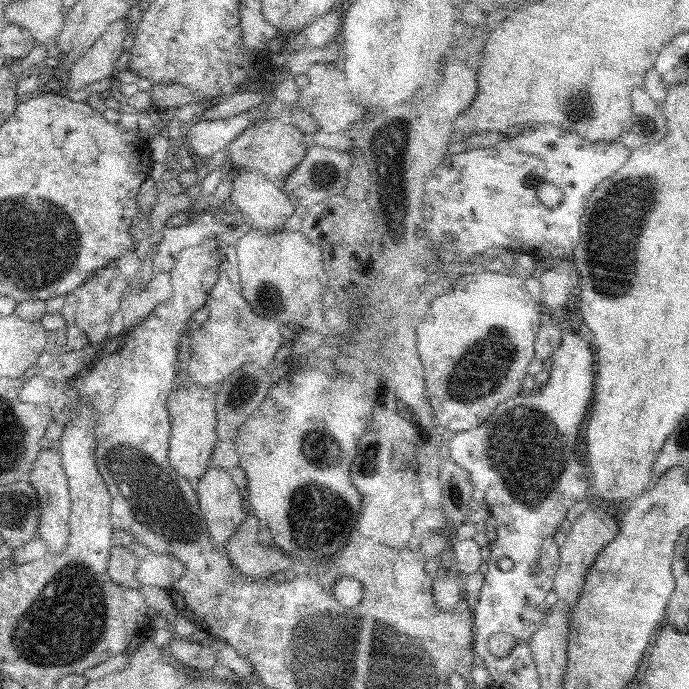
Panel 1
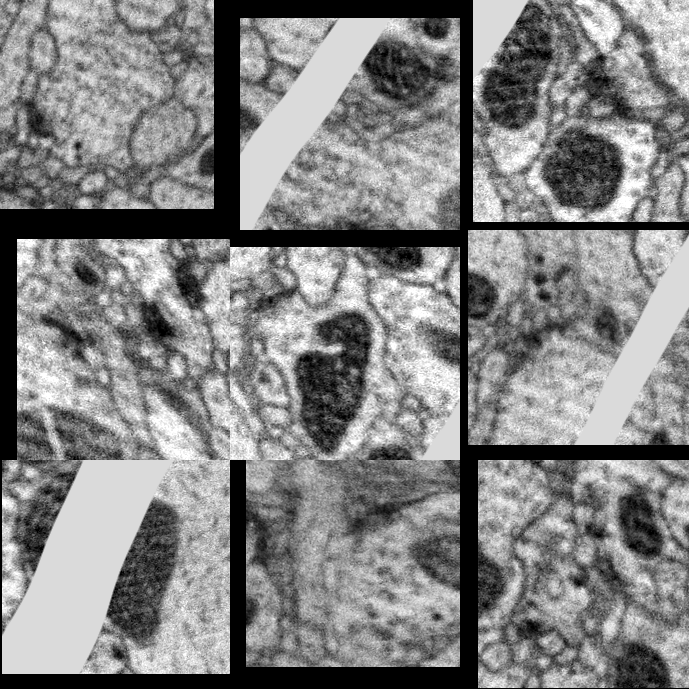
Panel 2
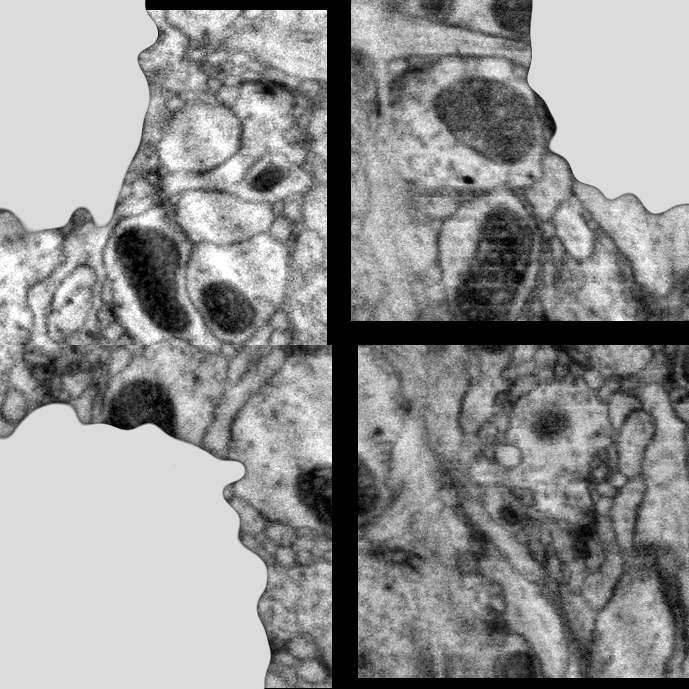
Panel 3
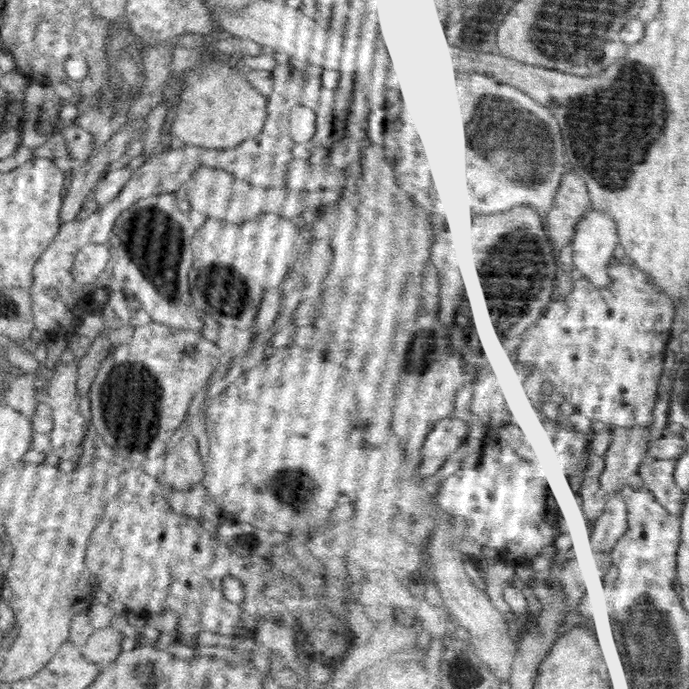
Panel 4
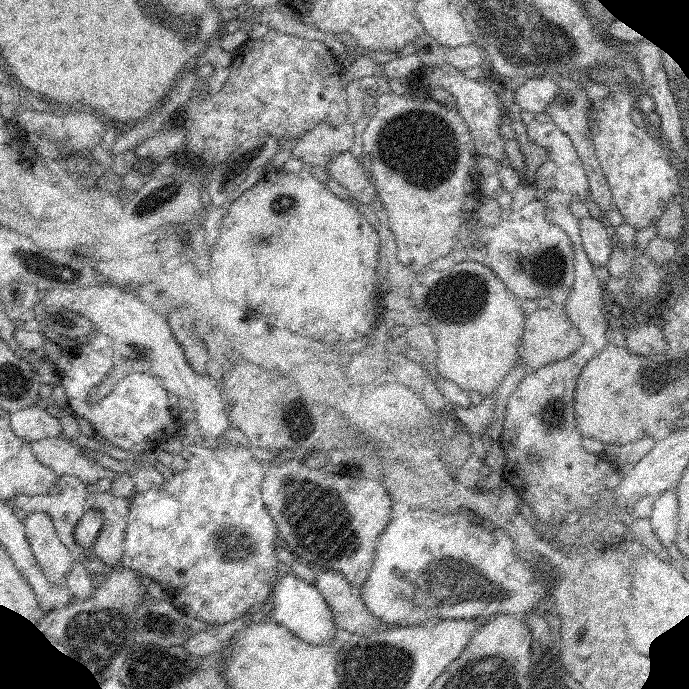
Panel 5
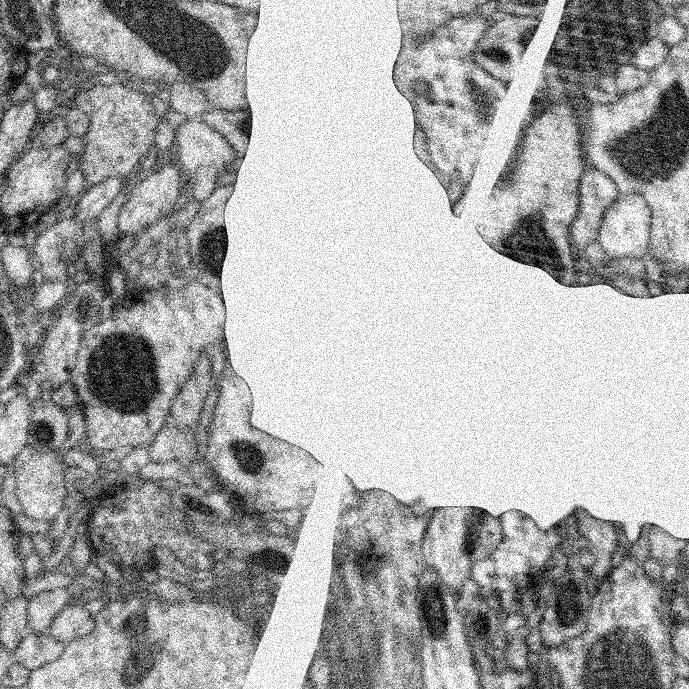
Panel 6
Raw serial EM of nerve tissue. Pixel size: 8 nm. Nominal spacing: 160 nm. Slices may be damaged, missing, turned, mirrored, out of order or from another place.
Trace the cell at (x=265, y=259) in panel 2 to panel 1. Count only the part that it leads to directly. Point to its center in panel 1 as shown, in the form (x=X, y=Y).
(x=6, y=347)

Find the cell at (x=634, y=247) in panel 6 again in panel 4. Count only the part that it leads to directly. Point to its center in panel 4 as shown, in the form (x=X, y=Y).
(x=599, y=237)

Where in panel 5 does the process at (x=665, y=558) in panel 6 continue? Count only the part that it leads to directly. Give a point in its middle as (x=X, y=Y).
(x=53, y=562)

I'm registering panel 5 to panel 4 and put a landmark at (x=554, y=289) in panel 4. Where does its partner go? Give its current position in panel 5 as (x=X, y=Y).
(x=273, y=534)

